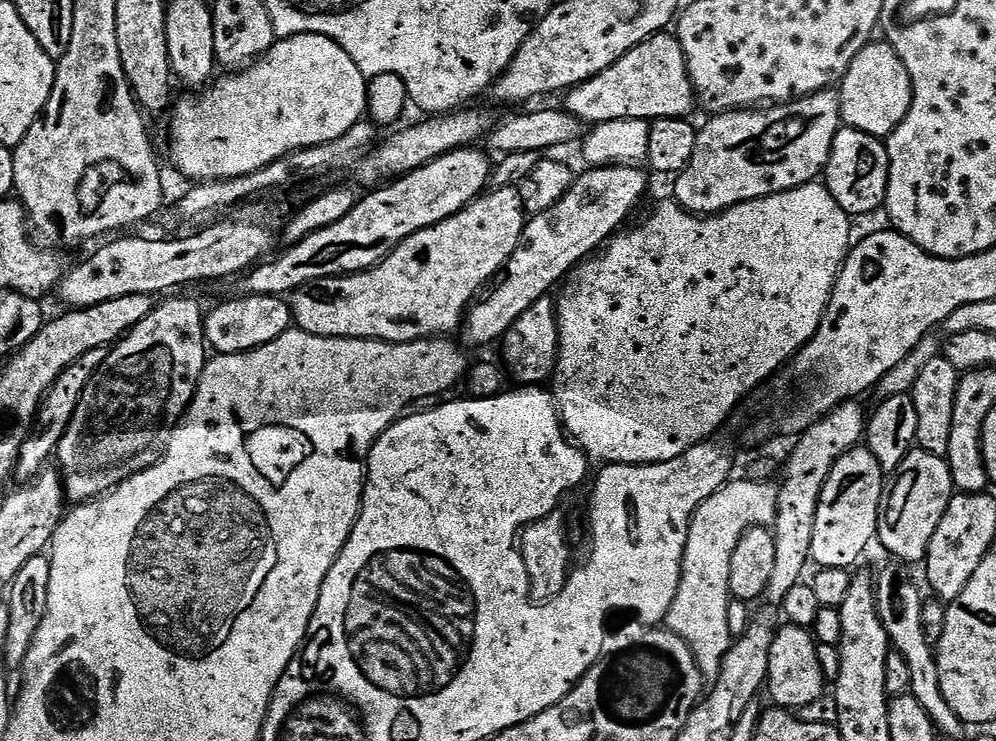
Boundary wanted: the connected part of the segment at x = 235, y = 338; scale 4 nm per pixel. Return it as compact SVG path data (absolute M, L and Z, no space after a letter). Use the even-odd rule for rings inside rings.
M279 296L239 297L241 300L228 300L220 304L204 317L204 339L222 356L249 352L263 344L274 342L281 334L293 327L292 312L288 309L287 299Z

